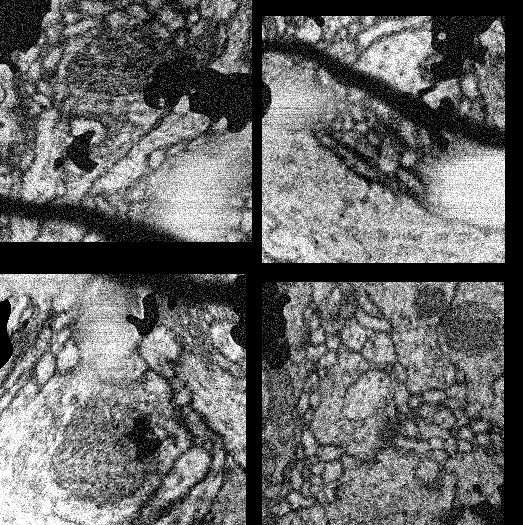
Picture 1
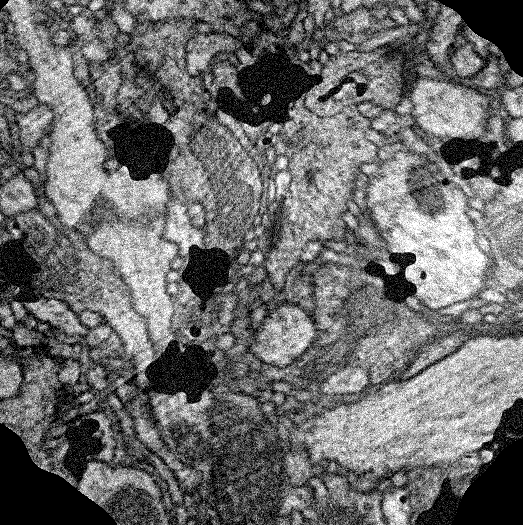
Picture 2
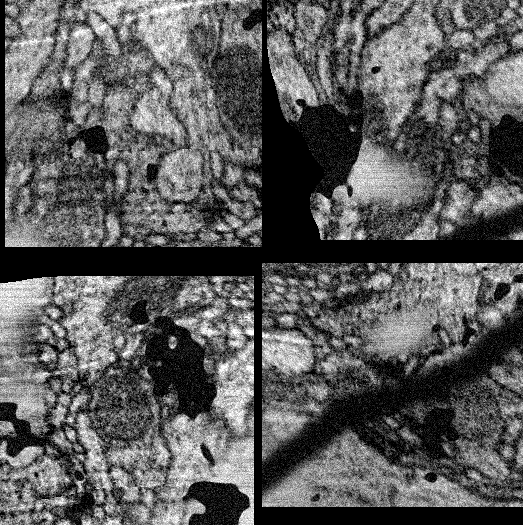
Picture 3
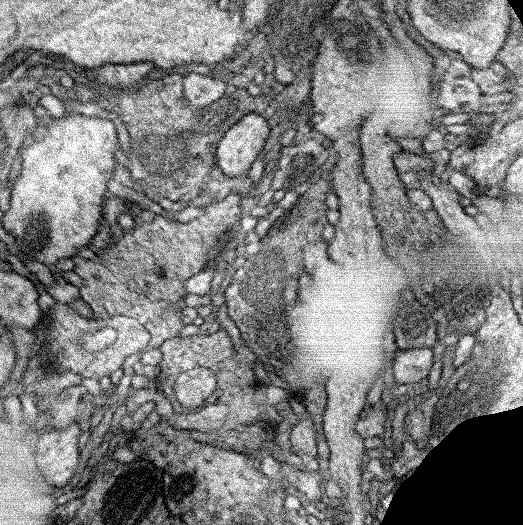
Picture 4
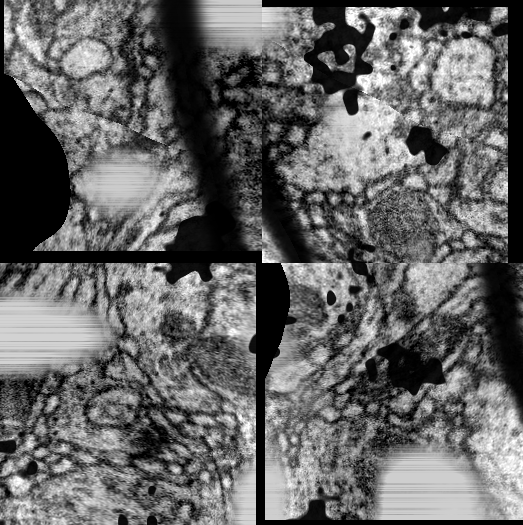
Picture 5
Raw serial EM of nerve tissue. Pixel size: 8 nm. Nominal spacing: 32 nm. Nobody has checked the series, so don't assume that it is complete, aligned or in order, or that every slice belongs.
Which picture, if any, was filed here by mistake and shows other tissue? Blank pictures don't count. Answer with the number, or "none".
none

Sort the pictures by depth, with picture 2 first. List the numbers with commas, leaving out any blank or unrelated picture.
2, 4, 3, 5, 1

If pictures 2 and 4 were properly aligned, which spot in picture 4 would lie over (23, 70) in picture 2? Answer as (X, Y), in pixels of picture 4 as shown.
(367, 475)

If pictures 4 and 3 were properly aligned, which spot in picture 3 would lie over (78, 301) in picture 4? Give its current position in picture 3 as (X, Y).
(485, 305)

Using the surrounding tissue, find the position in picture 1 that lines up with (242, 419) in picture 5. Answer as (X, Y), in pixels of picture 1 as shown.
(471, 387)

